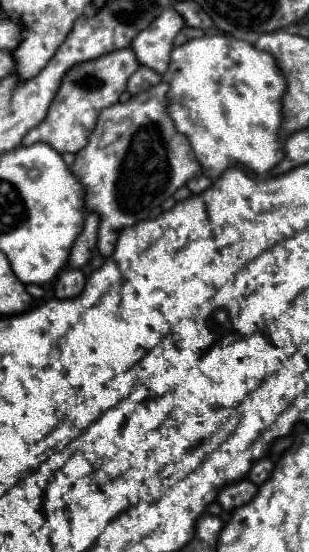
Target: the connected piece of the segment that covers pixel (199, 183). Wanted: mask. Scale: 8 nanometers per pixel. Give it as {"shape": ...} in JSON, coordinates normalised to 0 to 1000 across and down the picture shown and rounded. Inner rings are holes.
{"shape":[[[647,317],[647,321],[634,321],[634,324],[621,324],[615,332],[608,332],[608,342],[628,350],[628,353],[641,353],[641,350],[654,350],[654,346],[667,346],[673,339],[686,335],[686,328],[673,324],[673,321],[660,321],[660,317]]]}

